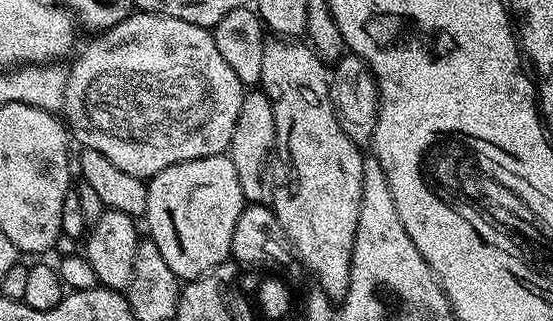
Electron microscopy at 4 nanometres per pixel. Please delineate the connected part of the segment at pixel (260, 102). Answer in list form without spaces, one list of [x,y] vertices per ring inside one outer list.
[[[262,91],[244,92],[241,112],[237,114],[237,127],[233,127],[229,156],[233,167],[237,167],[237,183],[241,183],[244,202],[252,205],[270,205],[275,194],[276,166],[267,165],[267,160],[272,160],[275,147],[275,120],[271,103]]]

